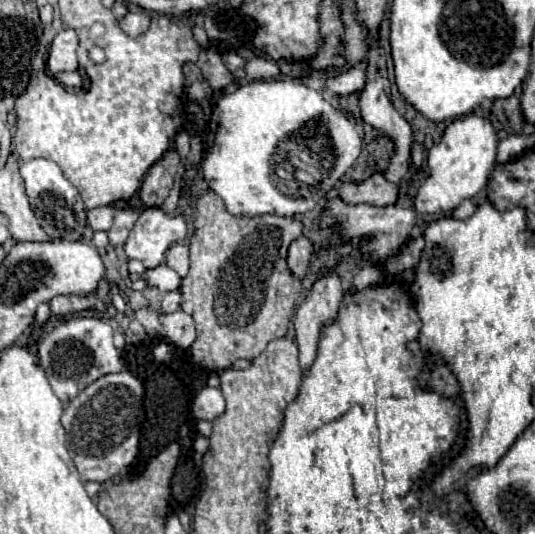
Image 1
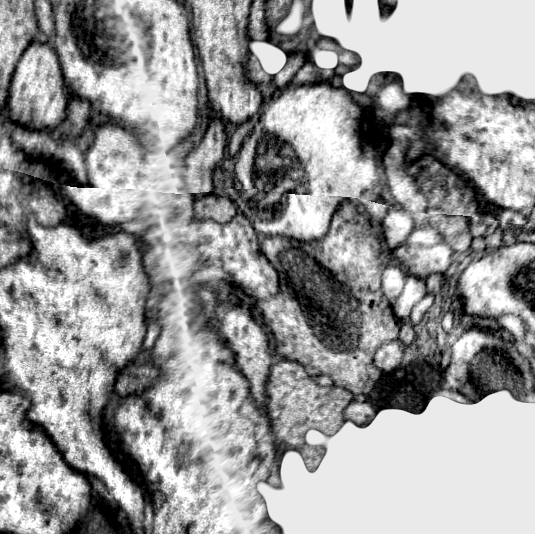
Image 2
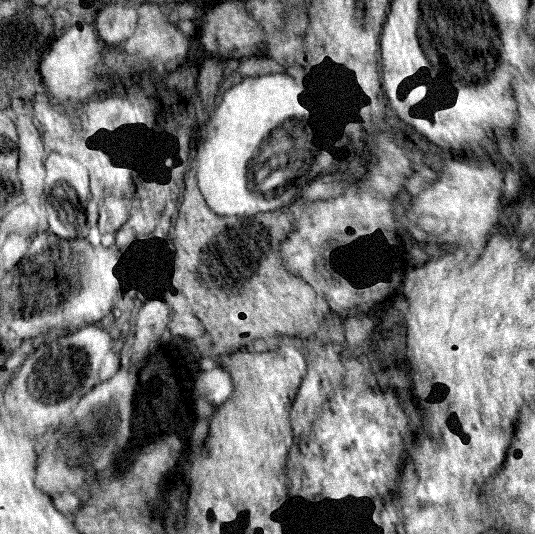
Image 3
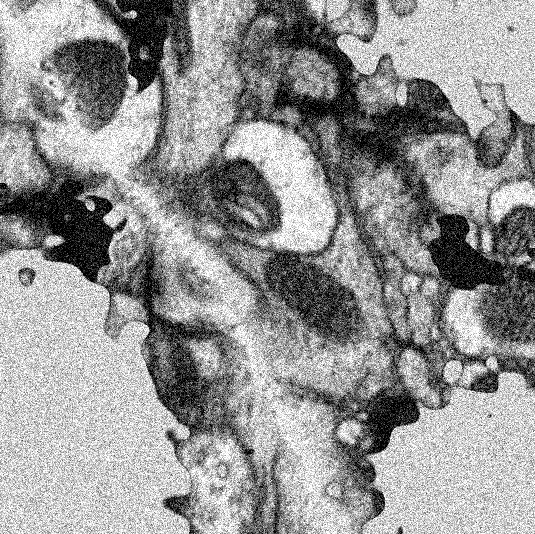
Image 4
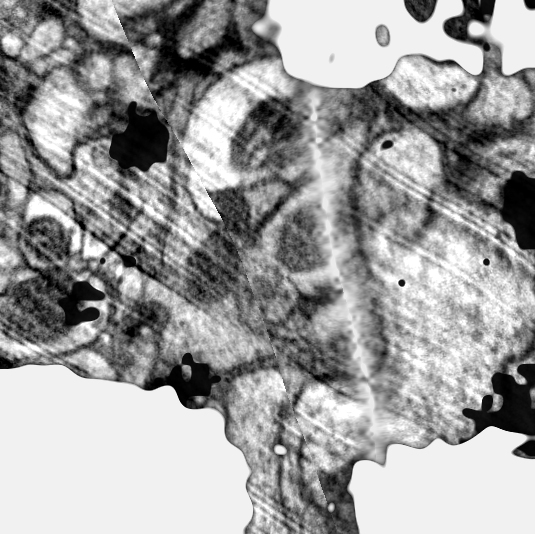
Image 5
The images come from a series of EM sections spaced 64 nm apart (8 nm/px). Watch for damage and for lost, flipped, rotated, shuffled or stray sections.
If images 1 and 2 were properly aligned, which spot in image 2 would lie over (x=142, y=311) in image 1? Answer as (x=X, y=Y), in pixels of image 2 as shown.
(x=426, y=331)

